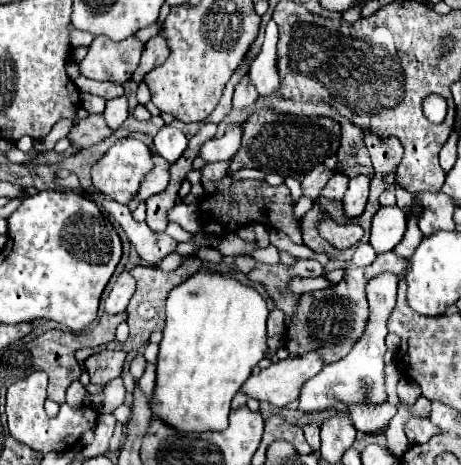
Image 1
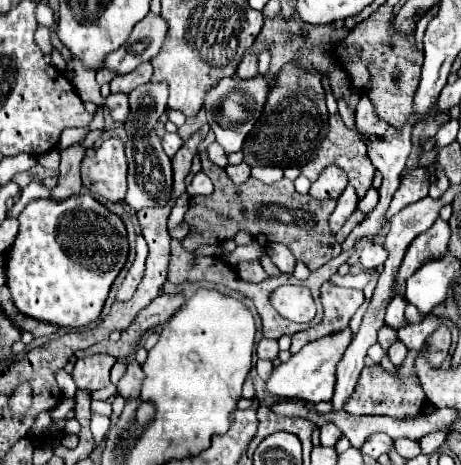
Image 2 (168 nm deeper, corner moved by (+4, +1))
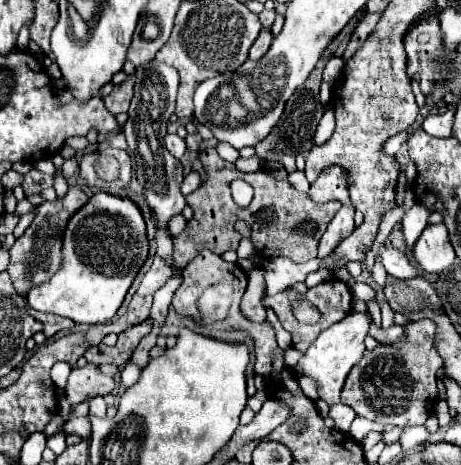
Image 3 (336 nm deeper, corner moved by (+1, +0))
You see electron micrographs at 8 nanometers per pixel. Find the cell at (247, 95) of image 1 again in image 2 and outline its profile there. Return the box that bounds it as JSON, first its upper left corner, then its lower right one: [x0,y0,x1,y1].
[236,57,258,79]

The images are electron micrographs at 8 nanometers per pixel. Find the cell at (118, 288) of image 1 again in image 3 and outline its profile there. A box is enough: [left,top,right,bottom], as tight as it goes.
[136,256,172,296]

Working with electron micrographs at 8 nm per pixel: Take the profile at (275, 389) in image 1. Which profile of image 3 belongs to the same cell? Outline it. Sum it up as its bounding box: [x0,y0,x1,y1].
[298,312,370,406]

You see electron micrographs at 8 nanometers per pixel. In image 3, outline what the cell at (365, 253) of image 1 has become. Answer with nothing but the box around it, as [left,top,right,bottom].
[378,248,418,280]

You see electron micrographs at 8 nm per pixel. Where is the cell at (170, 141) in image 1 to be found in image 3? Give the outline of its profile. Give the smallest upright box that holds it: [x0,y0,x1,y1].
[164,134,186,158]

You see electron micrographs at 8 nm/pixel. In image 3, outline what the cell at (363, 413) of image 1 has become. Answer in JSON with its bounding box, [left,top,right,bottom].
[342,318,442,426]

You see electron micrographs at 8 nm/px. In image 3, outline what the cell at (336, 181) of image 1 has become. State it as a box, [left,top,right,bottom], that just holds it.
[310,168,350,204]

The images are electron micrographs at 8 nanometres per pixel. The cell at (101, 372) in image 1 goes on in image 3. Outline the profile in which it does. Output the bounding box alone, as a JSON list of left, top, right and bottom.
[66,362,114,406]

